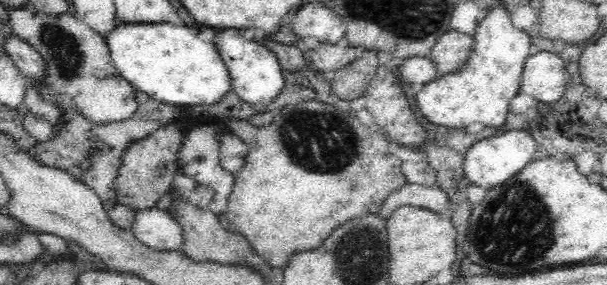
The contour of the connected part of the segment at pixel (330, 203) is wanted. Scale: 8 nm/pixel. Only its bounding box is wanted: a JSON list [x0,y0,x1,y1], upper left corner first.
[219,100,406,269]

